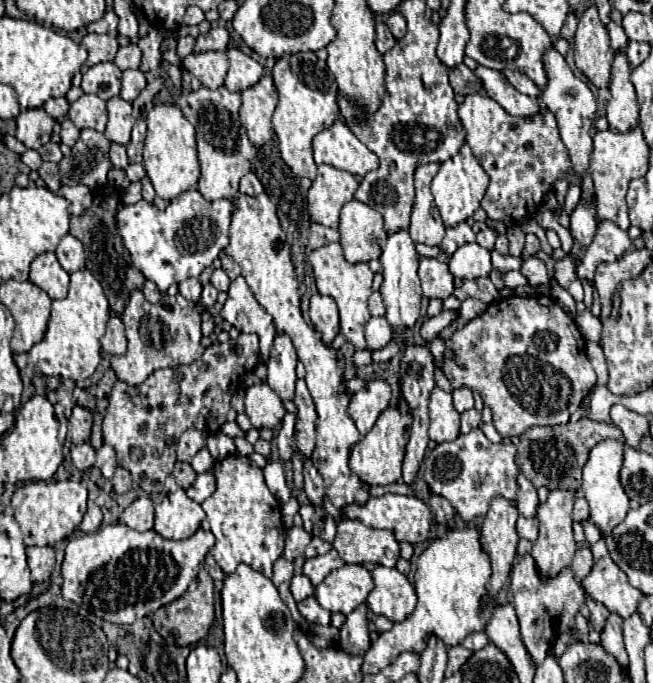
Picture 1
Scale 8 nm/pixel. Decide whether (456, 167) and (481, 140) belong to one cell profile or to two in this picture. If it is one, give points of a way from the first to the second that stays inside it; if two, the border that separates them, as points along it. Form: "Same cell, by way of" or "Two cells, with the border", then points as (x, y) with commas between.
Two cells, with the border (465, 144), (470, 146), (472, 155), (488, 174), (489, 185), (483, 197)

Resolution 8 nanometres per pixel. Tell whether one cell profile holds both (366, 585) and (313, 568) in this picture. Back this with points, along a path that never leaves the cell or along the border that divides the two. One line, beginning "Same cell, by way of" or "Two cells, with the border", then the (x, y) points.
Two cells, with the border (315, 588), (320, 583), (322, 583), (322, 581), (326, 578), (326, 575), (330, 573), (330, 571), (341, 569), (345, 564)

